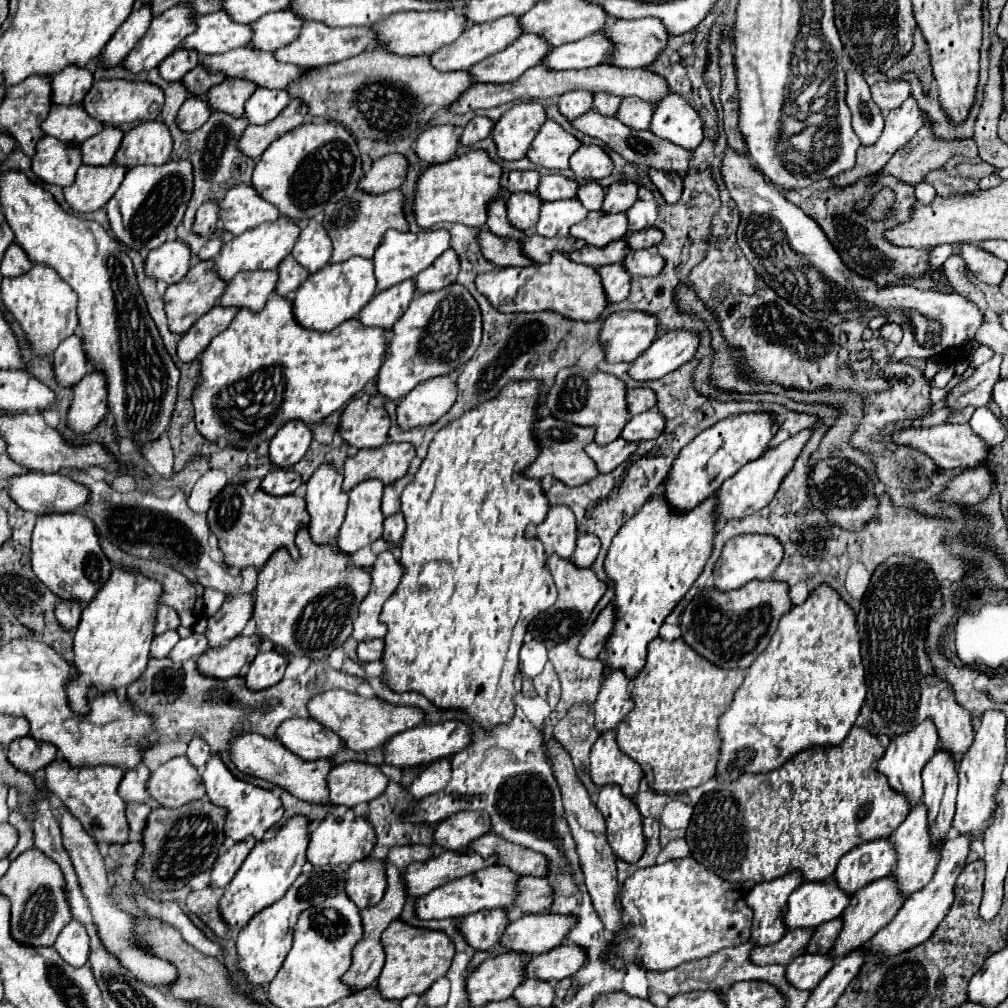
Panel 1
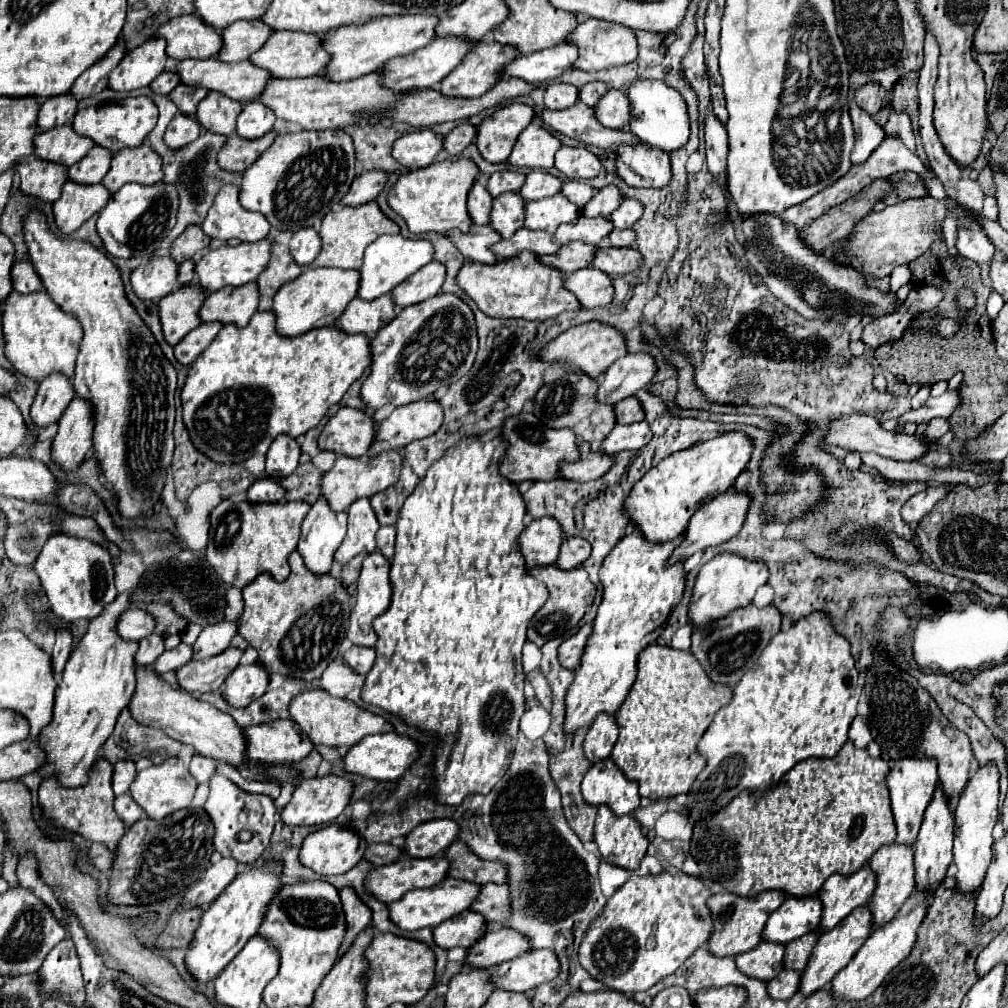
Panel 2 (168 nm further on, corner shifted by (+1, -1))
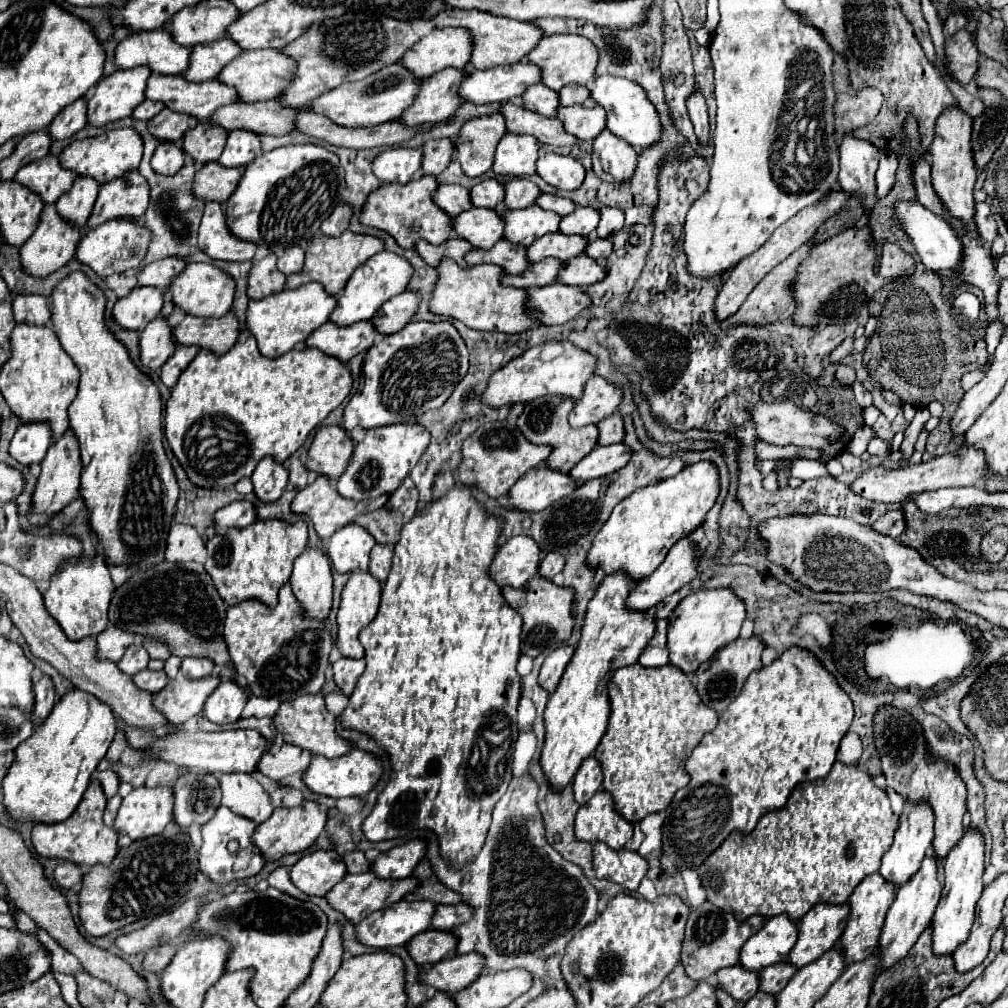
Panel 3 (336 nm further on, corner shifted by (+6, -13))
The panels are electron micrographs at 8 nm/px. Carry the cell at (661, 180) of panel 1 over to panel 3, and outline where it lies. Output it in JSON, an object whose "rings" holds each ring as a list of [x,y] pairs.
{"rings":[[[602,130],[592,144],[592,170],[606,182],[624,182],[634,172],[638,152],[614,136],[610,130]]]}

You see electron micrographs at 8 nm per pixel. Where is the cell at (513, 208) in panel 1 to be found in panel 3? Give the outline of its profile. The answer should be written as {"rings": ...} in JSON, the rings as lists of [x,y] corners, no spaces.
{"rings":[[[470,208],[450,220],[458,238],[464,238],[474,248],[488,250],[502,238],[502,218],[490,208]]]}

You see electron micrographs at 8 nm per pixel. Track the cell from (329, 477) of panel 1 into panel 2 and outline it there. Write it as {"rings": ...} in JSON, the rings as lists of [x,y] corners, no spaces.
{"rings":[[[319,496],[303,520],[297,546],[307,568],[311,568],[315,574],[327,574],[333,554],[345,538],[345,530],[347,514],[331,510],[329,502]]]}

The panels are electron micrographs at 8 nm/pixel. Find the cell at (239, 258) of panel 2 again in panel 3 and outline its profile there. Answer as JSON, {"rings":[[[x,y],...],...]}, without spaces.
{"rings":[[[190,264],[170,282],[170,296],[176,308],[198,318],[220,318],[230,312],[234,298],[234,280],[212,264]]]}

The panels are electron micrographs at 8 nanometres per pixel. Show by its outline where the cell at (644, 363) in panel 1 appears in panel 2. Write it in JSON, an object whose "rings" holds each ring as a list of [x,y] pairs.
{"rings":[[[627,354],[607,368],[605,380],[603,384],[599,384],[597,390],[597,398],[599,402],[617,404],[627,396],[633,396],[639,388],[649,386],[655,372],[657,364],[651,354]]]}

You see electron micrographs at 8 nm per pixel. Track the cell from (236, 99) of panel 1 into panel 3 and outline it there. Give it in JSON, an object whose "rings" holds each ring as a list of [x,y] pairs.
{"rings":[[[198,122],[196,128],[188,130],[182,138],[182,150],[196,162],[204,166],[216,162],[226,146],[226,134],[220,126],[210,126],[210,122]]]}

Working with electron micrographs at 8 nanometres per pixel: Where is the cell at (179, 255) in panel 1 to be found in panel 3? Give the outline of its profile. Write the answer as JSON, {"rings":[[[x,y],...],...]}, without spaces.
{"rings":[[[134,288],[128,296],[114,304],[112,318],[124,330],[142,332],[148,322],[158,318],[162,310],[162,298],[162,290]]]}

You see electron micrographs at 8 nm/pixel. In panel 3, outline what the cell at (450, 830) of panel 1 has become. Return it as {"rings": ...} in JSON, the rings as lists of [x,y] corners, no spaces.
{"rings":[[[410,840],[402,846],[396,846],[388,852],[382,852],[372,860],[370,870],[378,874],[378,878],[400,880],[412,874],[416,864],[424,858],[424,840]]]}

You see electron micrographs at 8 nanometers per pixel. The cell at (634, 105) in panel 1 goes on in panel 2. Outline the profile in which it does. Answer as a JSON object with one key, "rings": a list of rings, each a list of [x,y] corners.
{"rings":[[[609,90],[599,100],[599,106],[595,106],[595,114],[603,126],[621,130],[631,120],[631,104],[627,94],[623,90]]]}

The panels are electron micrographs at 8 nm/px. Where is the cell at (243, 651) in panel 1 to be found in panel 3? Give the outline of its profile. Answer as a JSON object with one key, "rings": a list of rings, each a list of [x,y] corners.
{"rings":[[[218,676],[202,678],[202,680],[186,680],[176,678],[166,684],[162,692],[154,696],[154,708],[162,712],[172,726],[182,726],[188,718],[200,714],[206,698],[218,686]]]}

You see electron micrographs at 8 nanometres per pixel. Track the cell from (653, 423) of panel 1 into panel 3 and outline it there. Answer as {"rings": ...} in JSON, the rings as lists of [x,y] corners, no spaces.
{"rings":[[[620,444],[614,446],[596,446],[590,454],[586,454],[574,468],[568,472],[570,478],[586,482],[594,478],[604,478],[620,468],[624,468],[630,460],[630,448]]]}

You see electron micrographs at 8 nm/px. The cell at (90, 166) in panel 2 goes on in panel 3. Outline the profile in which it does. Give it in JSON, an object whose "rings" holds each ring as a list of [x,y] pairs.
{"rings":[[[76,178],[74,186],[56,202],[58,214],[76,228],[82,228],[92,212],[92,206],[98,196],[98,184],[90,178]]]}

